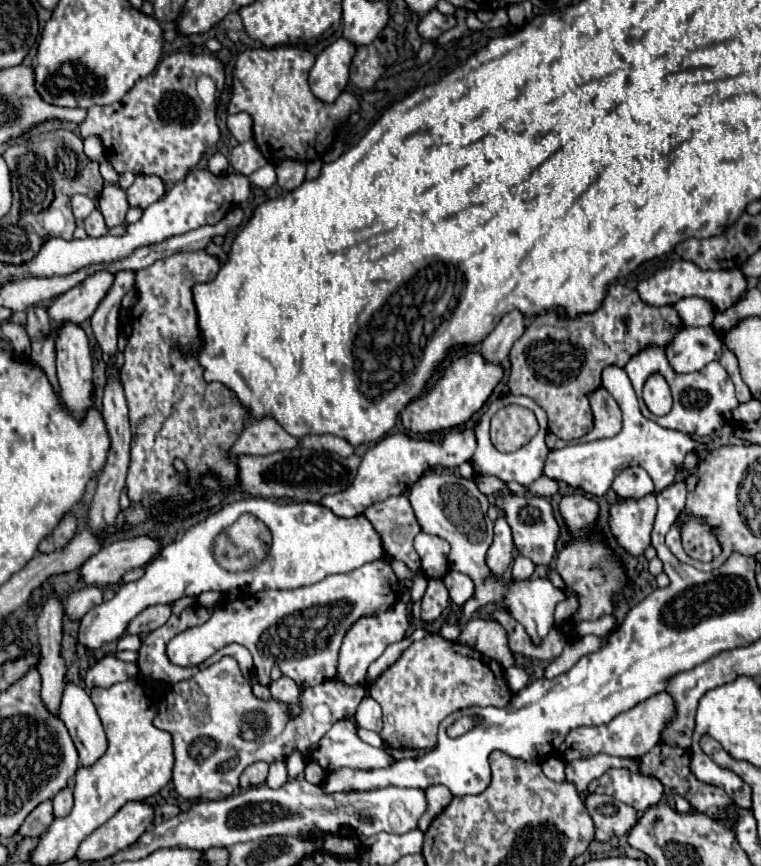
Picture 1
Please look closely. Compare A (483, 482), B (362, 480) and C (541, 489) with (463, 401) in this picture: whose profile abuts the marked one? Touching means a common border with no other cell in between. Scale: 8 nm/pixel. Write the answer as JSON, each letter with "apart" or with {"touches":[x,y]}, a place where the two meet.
{"A":"apart","B":{"touches":[453,428]},"C":"apart"}

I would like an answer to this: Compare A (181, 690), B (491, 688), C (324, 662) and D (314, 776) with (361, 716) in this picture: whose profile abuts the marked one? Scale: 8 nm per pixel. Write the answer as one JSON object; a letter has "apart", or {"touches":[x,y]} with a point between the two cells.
{"A":{"touches":[358,705]},"B":{"touches":[380,708]},"C":"apart","D":"apart"}

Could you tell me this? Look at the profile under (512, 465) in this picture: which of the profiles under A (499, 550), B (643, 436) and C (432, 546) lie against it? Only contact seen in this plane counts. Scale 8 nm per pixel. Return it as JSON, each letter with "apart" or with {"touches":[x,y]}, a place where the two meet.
{"A":"apart","B":{"touches":[545,462]},"C":"apart"}

